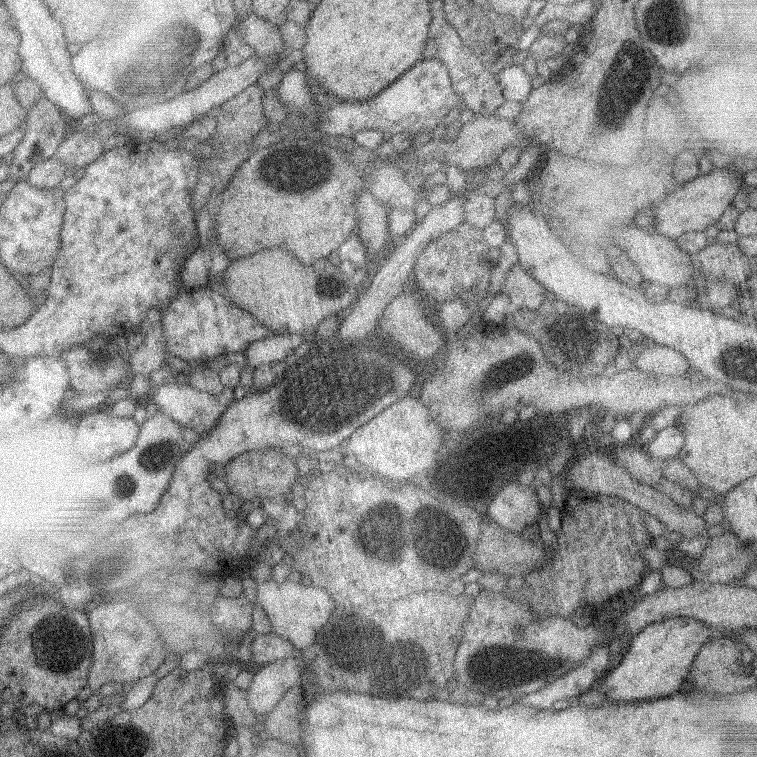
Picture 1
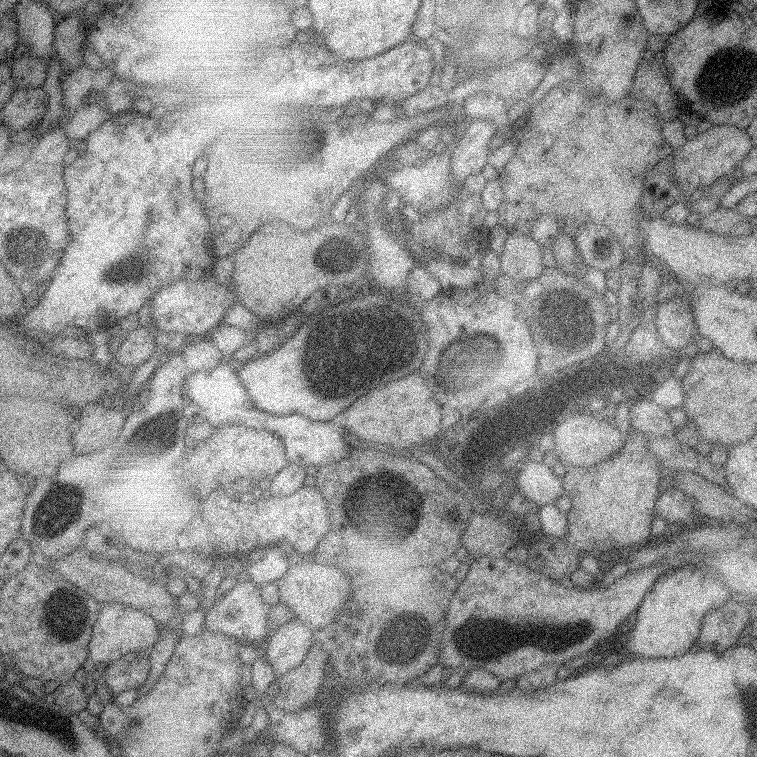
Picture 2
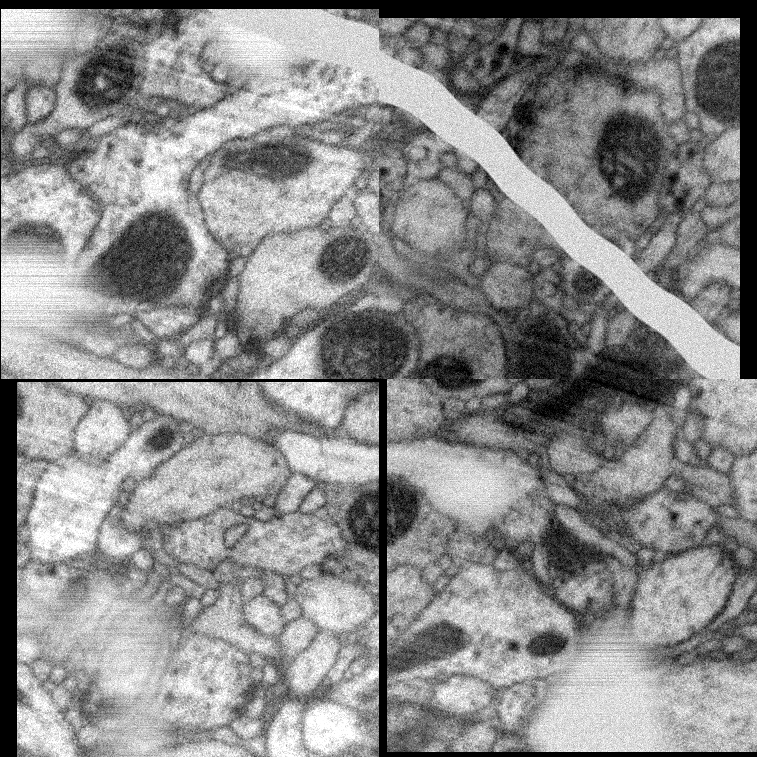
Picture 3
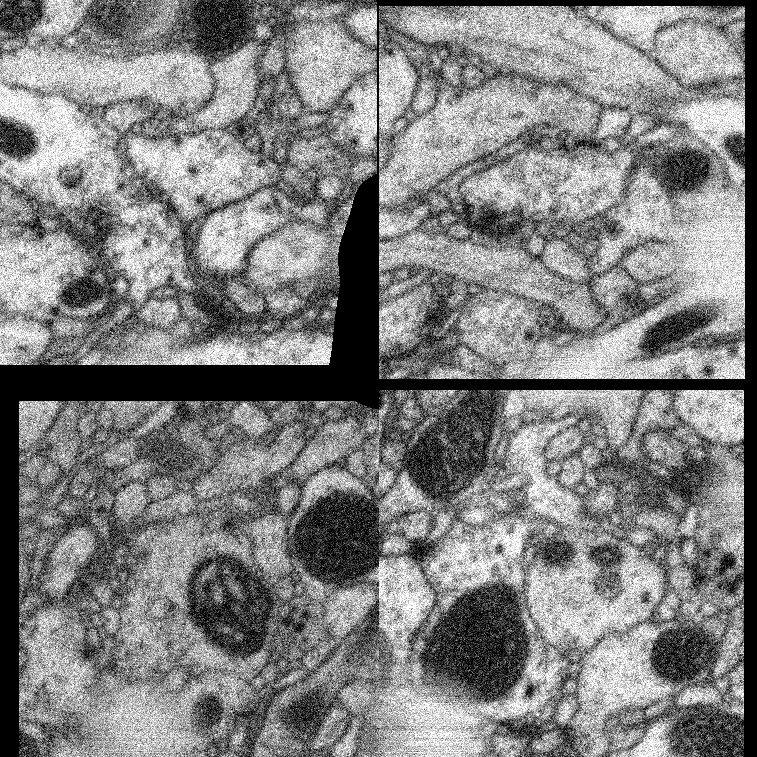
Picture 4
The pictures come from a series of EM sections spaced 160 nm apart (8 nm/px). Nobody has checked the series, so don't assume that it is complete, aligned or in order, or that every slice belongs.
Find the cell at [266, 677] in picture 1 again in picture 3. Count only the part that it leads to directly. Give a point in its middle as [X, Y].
[299, 634]

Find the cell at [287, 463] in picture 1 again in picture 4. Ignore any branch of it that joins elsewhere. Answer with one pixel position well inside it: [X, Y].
[466, 124]

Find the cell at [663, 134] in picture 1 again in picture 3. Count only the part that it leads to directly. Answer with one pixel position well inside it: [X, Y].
[664, 77]

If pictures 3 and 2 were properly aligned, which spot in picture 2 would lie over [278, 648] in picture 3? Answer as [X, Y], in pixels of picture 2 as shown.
[279, 646]

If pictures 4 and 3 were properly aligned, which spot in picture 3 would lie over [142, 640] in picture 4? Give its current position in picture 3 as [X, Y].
[525, 218]

